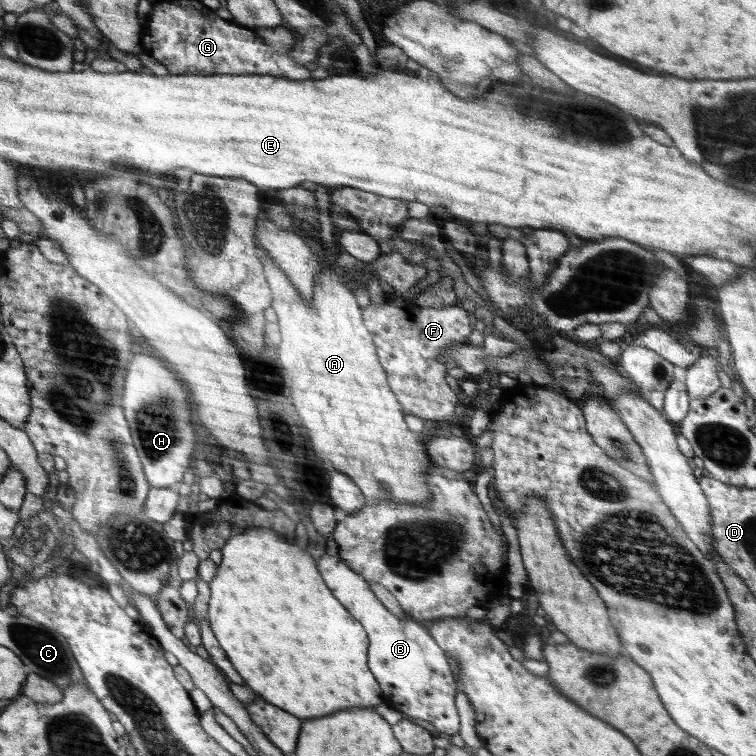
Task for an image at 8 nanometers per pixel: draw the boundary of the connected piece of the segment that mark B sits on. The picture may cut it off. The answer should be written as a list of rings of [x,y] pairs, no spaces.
[[[325,552],[319,560],[319,572],[324,572],[323,580],[328,580],[328,588],[340,596],[343,606],[368,632],[371,638],[368,664],[372,664],[372,672],[376,672],[376,680],[383,688],[384,702],[404,716],[427,720],[439,732],[450,735],[459,732],[459,713],[455,704],[456,678],[443,648],[422,627],[422,623],[409,617],[400,620],[375,596],[370,582],[352,570],[342,557],[330,556]]]

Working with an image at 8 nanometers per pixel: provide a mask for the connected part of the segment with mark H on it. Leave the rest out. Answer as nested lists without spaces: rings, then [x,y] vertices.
[[[136,354],[128,370],[128,388],[124,396],[124,406],[128,420],[132,424],[134,444],[139,449],[144,473],[154,488],[169,488],[184,478],[184,472],[190,468],[192,451],[196,438],[190,426],[192,408],[188,404],[188,392],[182,382],[162,366],[152,354]]]

